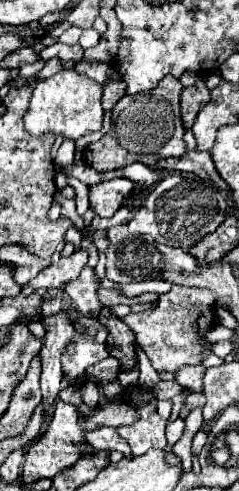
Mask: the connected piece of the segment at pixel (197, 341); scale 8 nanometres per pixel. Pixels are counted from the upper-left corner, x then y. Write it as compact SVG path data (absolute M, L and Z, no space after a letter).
M173 286L171 292L163 294L151 310L129 314L123 322L133 330L135 342L147 354L155 370L175 372L185 364L201 364L201 346L211 350L211 344L205 342L205 334L213 326L213 306L215 296L209 290Z

